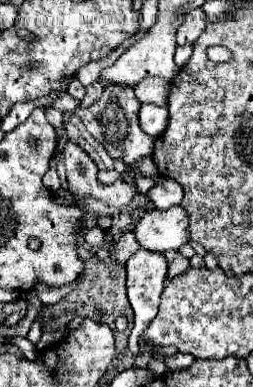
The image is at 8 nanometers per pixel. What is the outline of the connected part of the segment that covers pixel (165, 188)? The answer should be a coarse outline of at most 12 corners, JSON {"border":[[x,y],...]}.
{"border":[[168,177],[148,191],[156,209],[180,205],[184,189]]}

